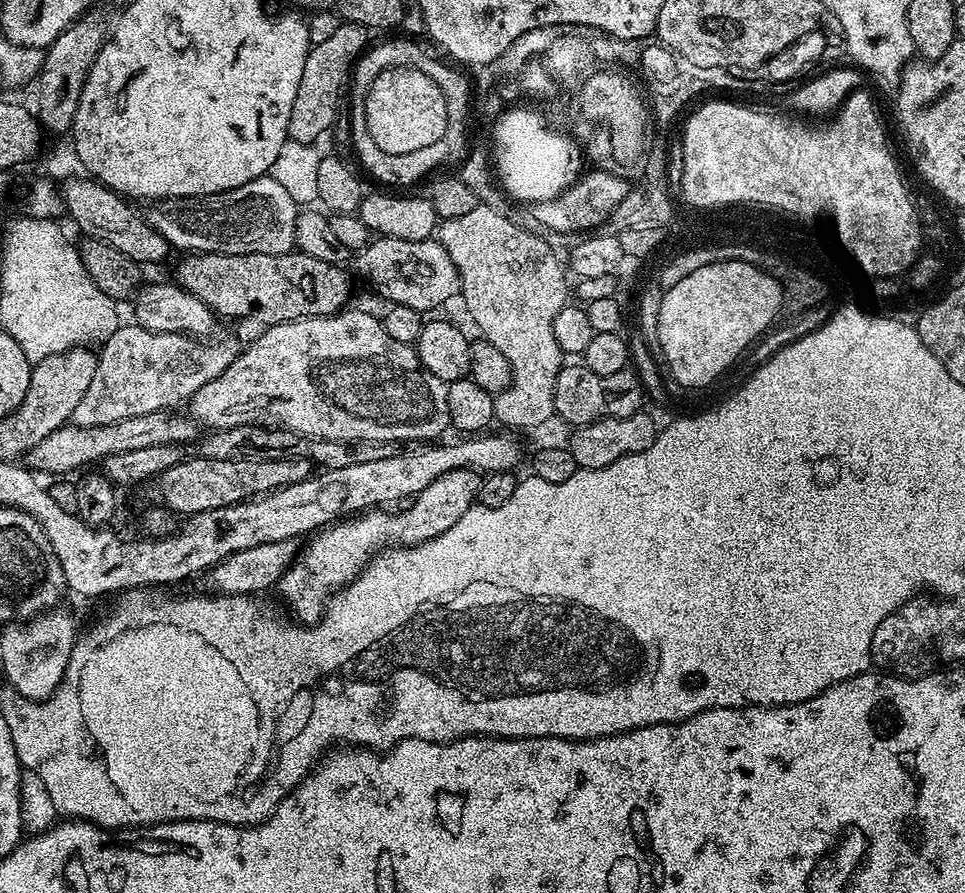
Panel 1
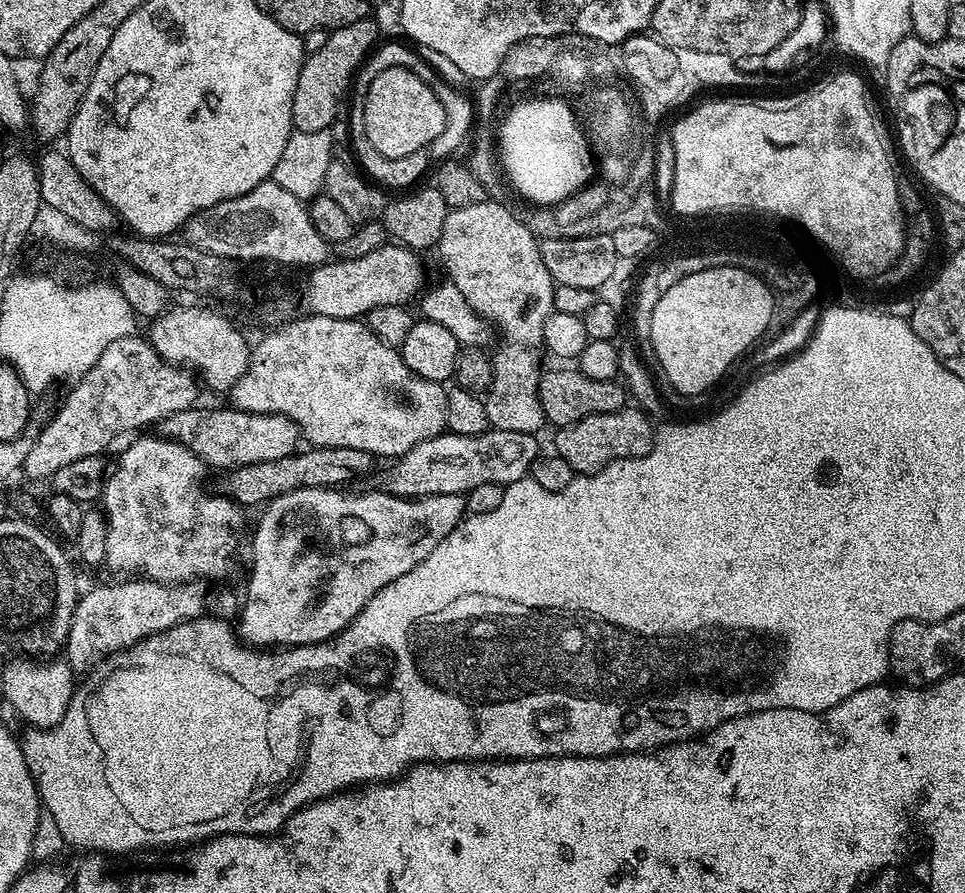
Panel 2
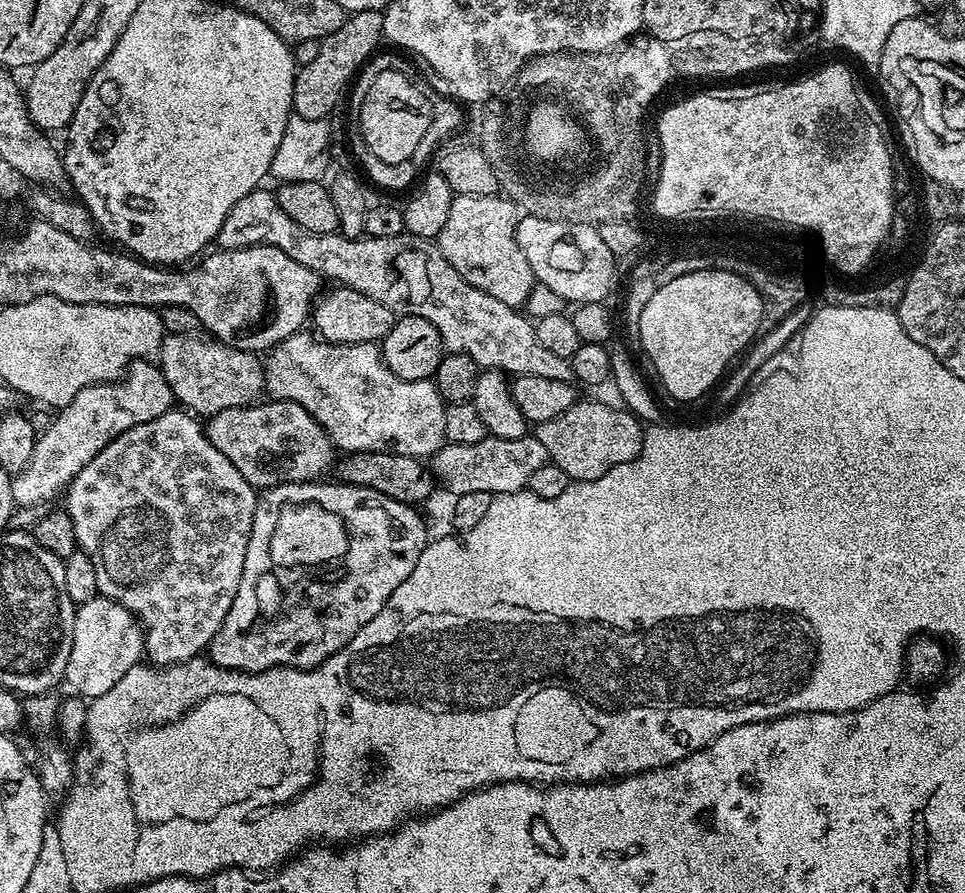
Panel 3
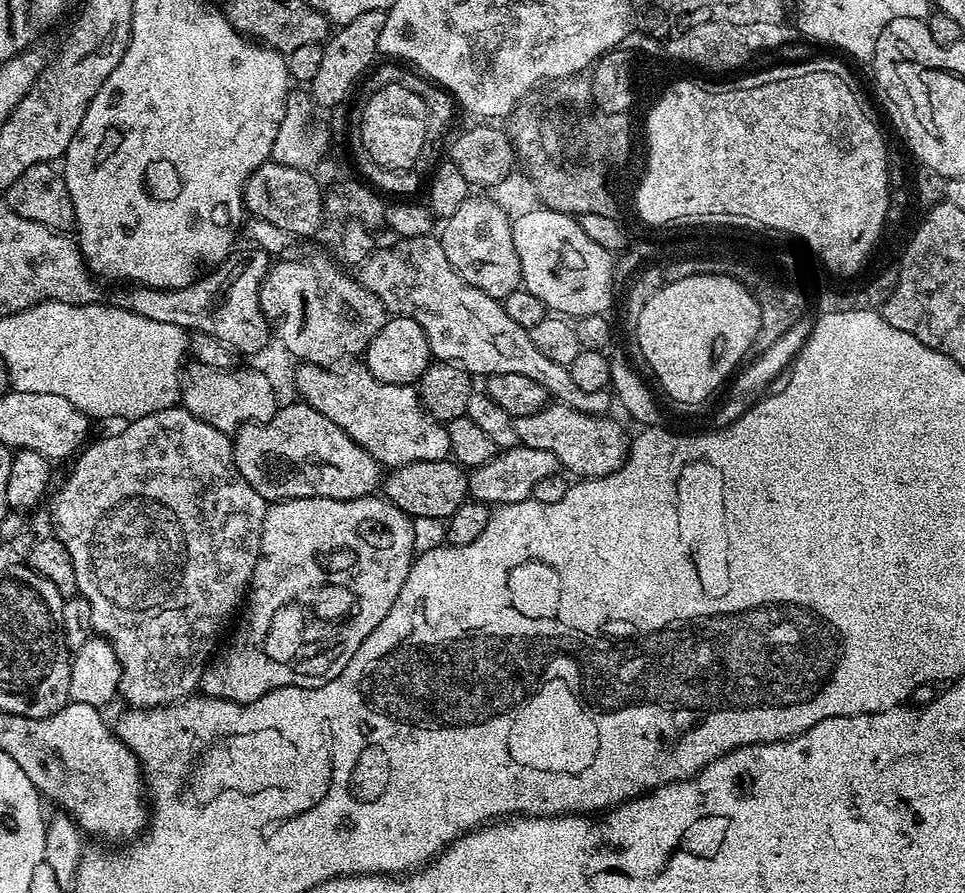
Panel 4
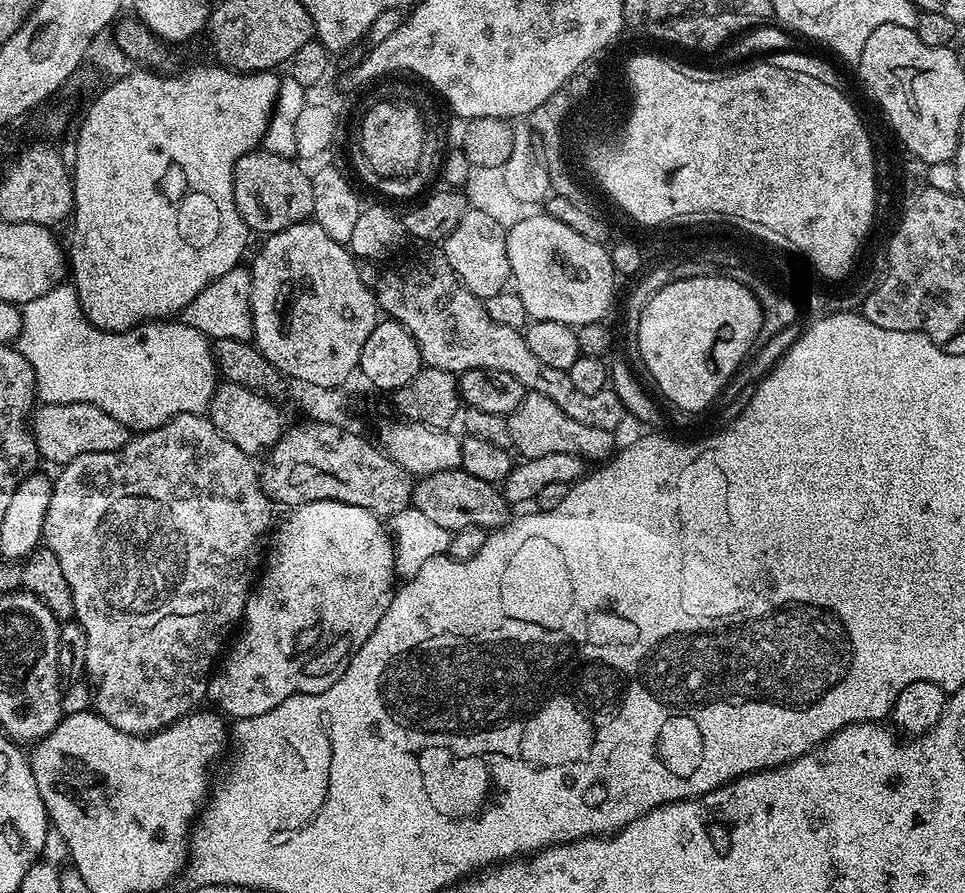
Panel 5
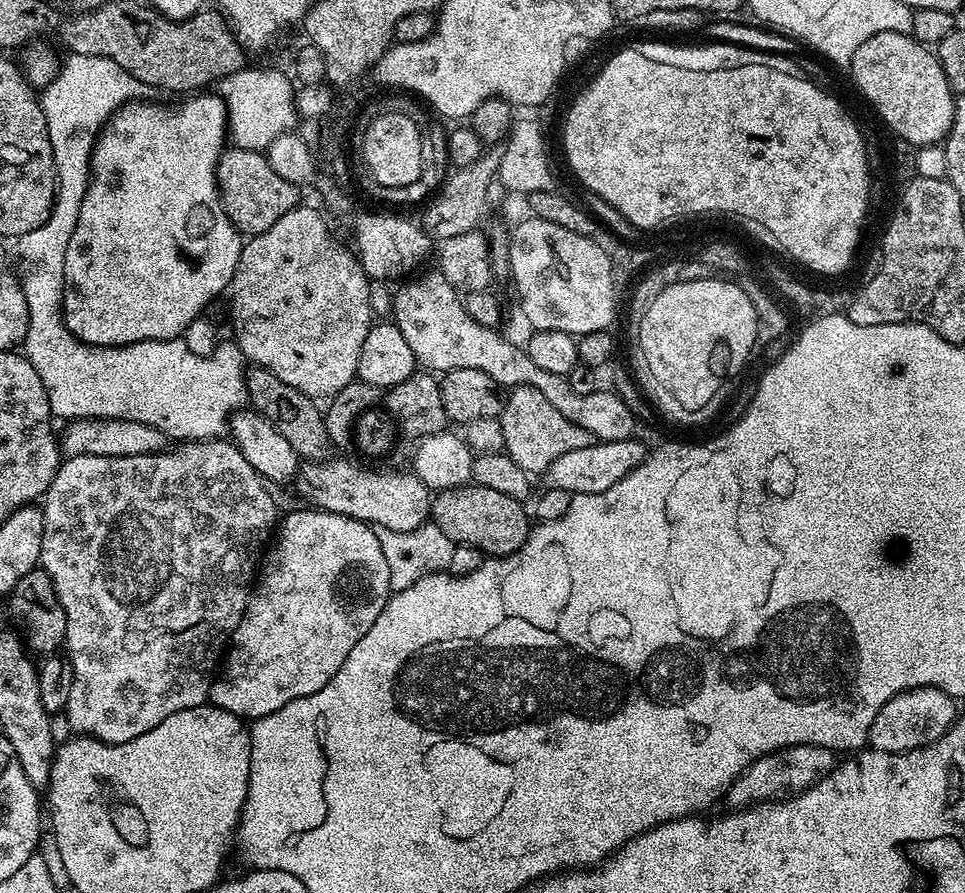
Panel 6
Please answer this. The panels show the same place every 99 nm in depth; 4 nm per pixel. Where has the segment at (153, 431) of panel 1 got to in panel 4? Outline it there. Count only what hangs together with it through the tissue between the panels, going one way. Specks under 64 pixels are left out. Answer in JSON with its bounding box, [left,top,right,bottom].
[232,402,382,502]

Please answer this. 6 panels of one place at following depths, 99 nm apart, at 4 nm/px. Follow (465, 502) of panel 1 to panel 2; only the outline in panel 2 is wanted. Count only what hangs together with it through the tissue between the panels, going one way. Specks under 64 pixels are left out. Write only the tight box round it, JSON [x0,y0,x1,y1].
[238,488,466,649]

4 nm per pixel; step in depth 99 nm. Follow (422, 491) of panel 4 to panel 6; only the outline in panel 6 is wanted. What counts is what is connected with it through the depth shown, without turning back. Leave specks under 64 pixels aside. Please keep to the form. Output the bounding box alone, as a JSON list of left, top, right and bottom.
[430,482,530,558]

